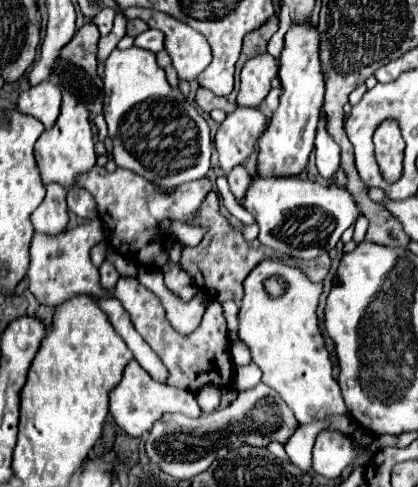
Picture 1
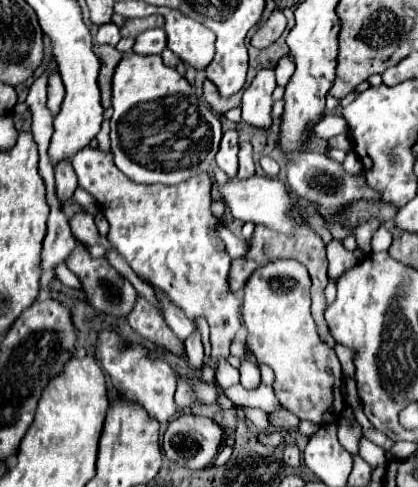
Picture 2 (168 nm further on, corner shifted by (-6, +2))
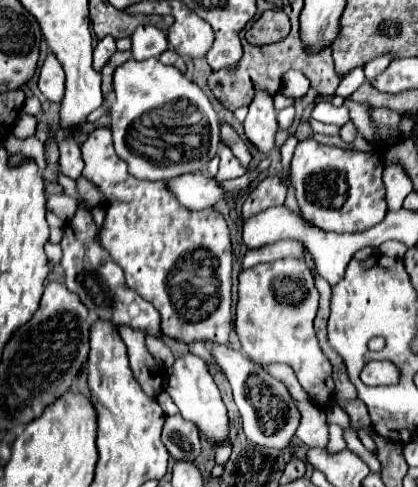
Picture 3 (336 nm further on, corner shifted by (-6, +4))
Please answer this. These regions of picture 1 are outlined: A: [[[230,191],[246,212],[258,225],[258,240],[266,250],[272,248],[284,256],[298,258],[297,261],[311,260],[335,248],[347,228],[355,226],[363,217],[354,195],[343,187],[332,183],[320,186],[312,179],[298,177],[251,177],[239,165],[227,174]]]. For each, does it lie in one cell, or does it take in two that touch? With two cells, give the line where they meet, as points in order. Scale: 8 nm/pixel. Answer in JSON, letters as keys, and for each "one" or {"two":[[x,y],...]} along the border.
{"A":{"two":[[252,177],[245,190],[241,202]]}}

